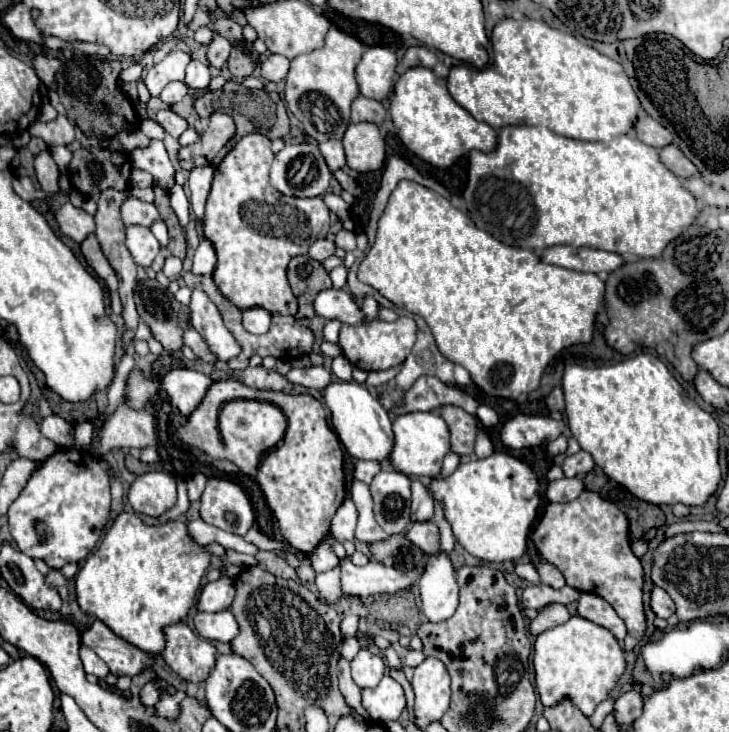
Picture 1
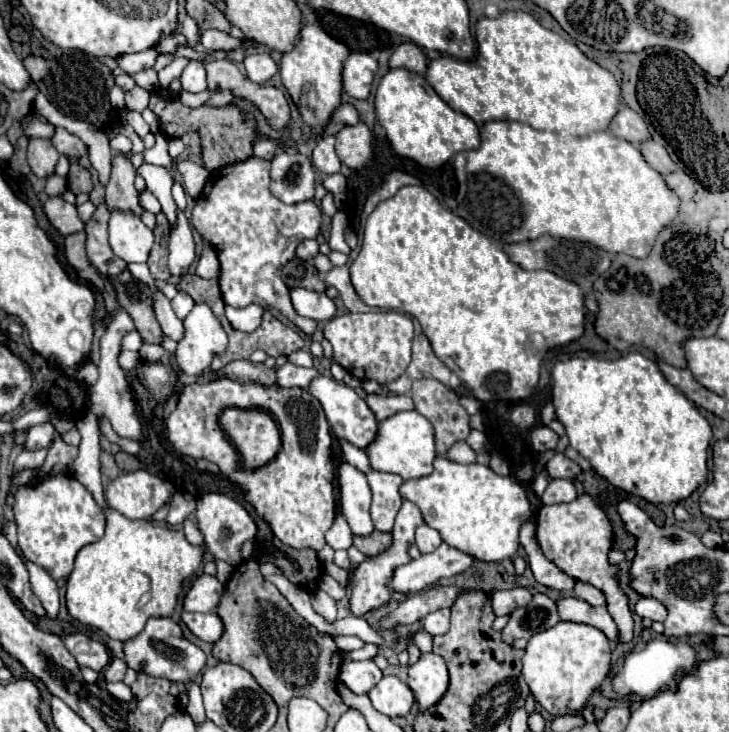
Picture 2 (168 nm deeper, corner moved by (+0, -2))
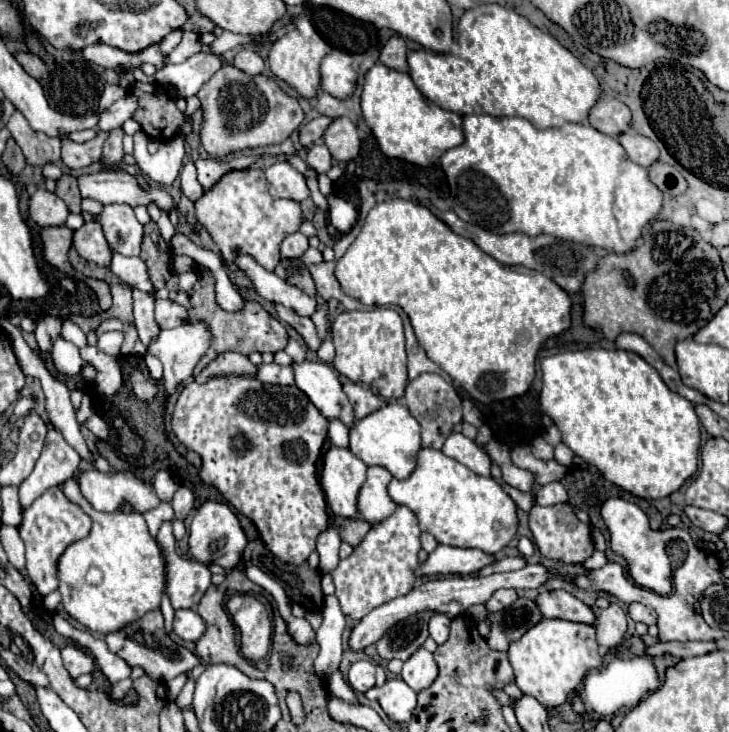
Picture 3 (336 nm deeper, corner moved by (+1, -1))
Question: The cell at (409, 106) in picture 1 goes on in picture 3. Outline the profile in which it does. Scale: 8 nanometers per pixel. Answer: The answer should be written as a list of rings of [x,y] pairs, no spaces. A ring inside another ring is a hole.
[[[376,63],[364,77],[362,115],[384,155],[398,157],[420,167],[434,165],[444,151],[464,143],[462,115],[430,103],[418,91],[408,73],[394,71],[382,63]]]

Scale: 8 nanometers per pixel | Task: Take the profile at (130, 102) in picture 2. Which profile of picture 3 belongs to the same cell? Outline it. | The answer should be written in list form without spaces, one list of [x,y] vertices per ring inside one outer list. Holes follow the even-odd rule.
[[[132,93],[124,95],[122,99],[114,101],[114,105],[112,105],[108,111],[104,111],[104,113],[100,115],[98,129],[102,129],[102,131],[112,131],[112,129],[122,127],[122,123],[124,123],[126,119],[134,117],[138,105],[140,105],[140,103],[138,103],[136,95],[132,95]]]

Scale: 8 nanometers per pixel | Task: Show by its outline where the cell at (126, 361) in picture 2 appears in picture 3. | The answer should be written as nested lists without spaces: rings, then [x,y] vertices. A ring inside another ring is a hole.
[[[84,347],[80,349],[82,359],[92,363],[98,371],[94,393],[98,395],[114,395],[122,387],[122,359],[102,353],[98,347]]]

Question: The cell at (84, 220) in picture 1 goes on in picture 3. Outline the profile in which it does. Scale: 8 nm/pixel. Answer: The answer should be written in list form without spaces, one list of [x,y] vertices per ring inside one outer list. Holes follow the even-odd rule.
[[[36,189],[30,197],[30,219],[34,219],[40,227],[60,227],[66,223],[68,207],[64,201],[46,189]]]

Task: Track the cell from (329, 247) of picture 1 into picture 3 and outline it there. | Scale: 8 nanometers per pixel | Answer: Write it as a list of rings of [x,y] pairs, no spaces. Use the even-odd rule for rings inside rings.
[[[292,233],[288,235],[284,241],[282,241],[282,257],[288,257],[288,259],[296,259],[296,257],[302,257],[304,251],[310,247],[308,243],[308,237],[302,235],[302,233]]]

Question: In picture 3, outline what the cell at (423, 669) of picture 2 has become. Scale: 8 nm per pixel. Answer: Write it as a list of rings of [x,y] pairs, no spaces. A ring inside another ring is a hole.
[[[420,647],[402,667],[402,679],[416,691],[424,691],[428,689],[436,675],[438,675],[438,667],[436,667],[436,659],[430,651],[426,651],[424,647]]]

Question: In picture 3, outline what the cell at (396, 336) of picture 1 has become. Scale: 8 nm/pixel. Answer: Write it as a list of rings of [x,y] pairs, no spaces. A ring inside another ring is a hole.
[[[394,309],[344,311],[334,319],[330,331],[336,347],[336,357],[332,363],[338,373],[354,383],[376,387],[382,399],[398,399],[404,395],[408,383],[404,327],[400,315]]]

